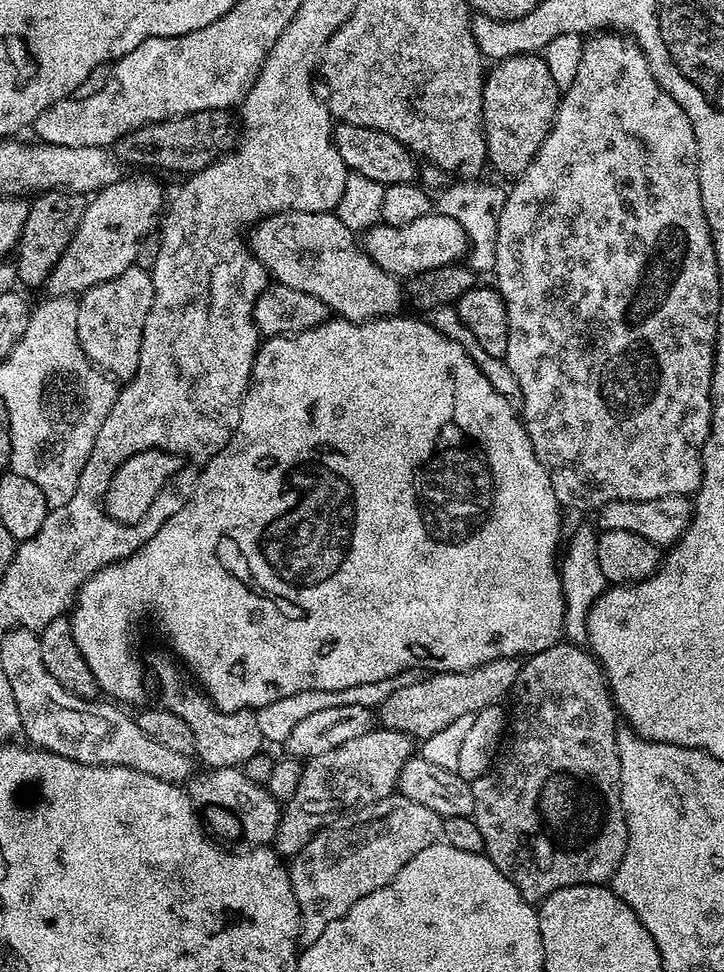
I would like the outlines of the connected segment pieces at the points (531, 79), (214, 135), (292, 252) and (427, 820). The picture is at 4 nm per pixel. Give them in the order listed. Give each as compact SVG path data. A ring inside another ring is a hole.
M540 54L511 56L508 60L499 61L493 68L496 69L493 72L491 69L484 81L484 141L488 147L487 163L491 167L493 164L504 176L519 178L538 154L546 134L556 121L562 89L554 82L544 57Z
M198 110L189 116L175 116L173 120L159 120L153 124L142 126L122 138L118 138L114 145L117 160L121 165L142 164L146 168L161 168L164 172L184 172L191 174L201 172L206 166L220 159L226 152L231 152L238 143L238 124L231 111Z
M335 211L279 212L277 216L267 216L261 220L251 229L250 235L246 240L249 249L262 262L275 283L290 290L302 290L302 294L314 294L314 298L322 298L329 313L337 317L363 322L376 320L380 316L395 316L403 309L400 307L405 307L406 292L401 281L368 257L354 232L339 221Z
M399 794L337 816L321 832L314 834L304 849L290 860L288 873L294 886L294 898L298 898L300 907L300 944L307 946L318 942L322 930L326 930L330 922L338 922L338 918L342 918L342 914L346 914L346 910L358 902L358 898L366 898L366 894L374 894L374 890L390 883L398 870L402 870L406 862L414 858L414 854L422 854L426 846L441 843L443 834L444 822L441 816Z

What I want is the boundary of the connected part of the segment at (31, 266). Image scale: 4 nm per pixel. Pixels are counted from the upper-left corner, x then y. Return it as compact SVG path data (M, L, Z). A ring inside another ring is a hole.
M63 190L41 192L29 203L26 226L22 226L20 243L14 253L16 279L21 285L40 289L47 285L54 266L58 266L58 260L70 246L73 234L80 227L85 207L86 200L81 193Z

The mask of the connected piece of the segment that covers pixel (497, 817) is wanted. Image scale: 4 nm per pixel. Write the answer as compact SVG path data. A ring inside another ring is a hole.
M561 642L546 650L536 652L521 663L520 673L510 693L510 700L513 700L516 705L513 706L512 712L510 708L511 732L507 737L506 747L489 772L482 774L482 778L471 781L474 794L474 808L471 817L476 821L478 830L482 834L483 855L487 856L490 862L494 862L494 866L498 866L498 870L502 870L502 874L506 874L506 878L510 878L510 882L514 882L514 886L522 894L522 898L526 898L529 902L542 901L550 894L554 894L554 890L562 890L566 886L607 885L626 854L628 827L620 797L620 763L618 762L618 742L616 741L618 713L616 705L612 702L612 694L608 691L608 682L604 678L604 669L601 668L600 661L592 655L591 651L571 642Z

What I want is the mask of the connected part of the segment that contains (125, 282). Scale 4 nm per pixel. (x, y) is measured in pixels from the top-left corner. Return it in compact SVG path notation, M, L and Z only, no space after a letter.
M131 267L118 278L90 286L79 293L78 342L91 364L120 382L127 382L138 370L138 354L142 350L142 330L154 302L154 282L147 268Z

